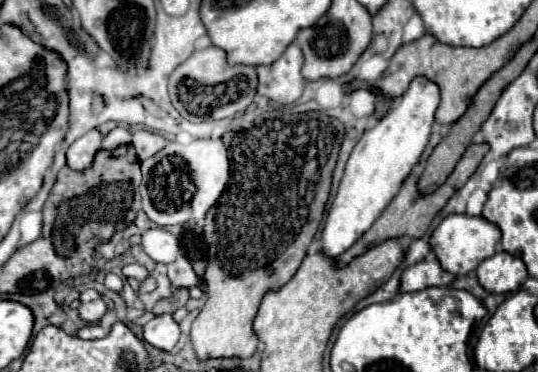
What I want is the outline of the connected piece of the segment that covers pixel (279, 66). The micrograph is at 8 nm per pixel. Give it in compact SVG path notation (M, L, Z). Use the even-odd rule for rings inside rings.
M291 43L275 63L257 67L257 93L281 105L295 103L305 87L305 81L301 77L301 65L303 53L297 43Z

